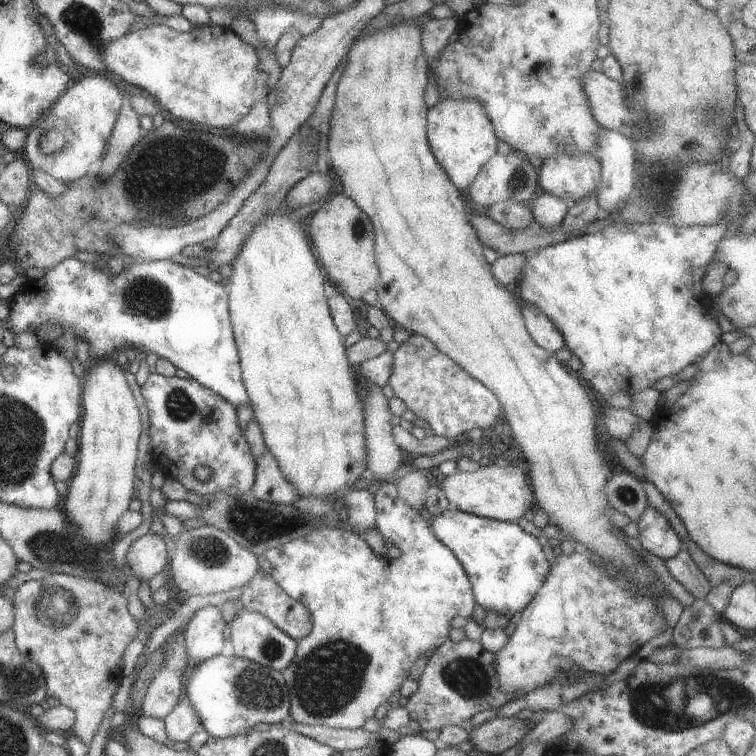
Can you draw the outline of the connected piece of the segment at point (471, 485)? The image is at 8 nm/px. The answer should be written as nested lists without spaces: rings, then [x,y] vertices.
[[[486,459],[475,470],[455,470],[445,476],[439,484],[450,509],[502,522],[516,522],[527,510],[535,507],[527,476],[517,466],[494,466]]]

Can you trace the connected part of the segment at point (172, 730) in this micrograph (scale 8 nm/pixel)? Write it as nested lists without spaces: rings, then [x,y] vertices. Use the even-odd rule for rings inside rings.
[[[184,697],[162,720],[165,736],[169,736],[169,740],[176,744],[185,743],[195,732],[202,729],[197,712],[189,704],[189,700]]]

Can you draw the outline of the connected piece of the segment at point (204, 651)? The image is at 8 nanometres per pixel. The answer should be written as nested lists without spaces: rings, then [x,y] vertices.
[[[203,606],[191,616],[181,631],[188,670],[221,652],[226,625],[217,606]]]

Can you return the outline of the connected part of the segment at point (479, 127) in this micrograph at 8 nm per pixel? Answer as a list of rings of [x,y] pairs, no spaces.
[[[439,96],[439,100],[426,110],[426,134],[431,155],[459,192],[469,187],[481,166],[496,152],[495,132],[479,104],[481,102],[475,102],[475,98],[453,100]]]

